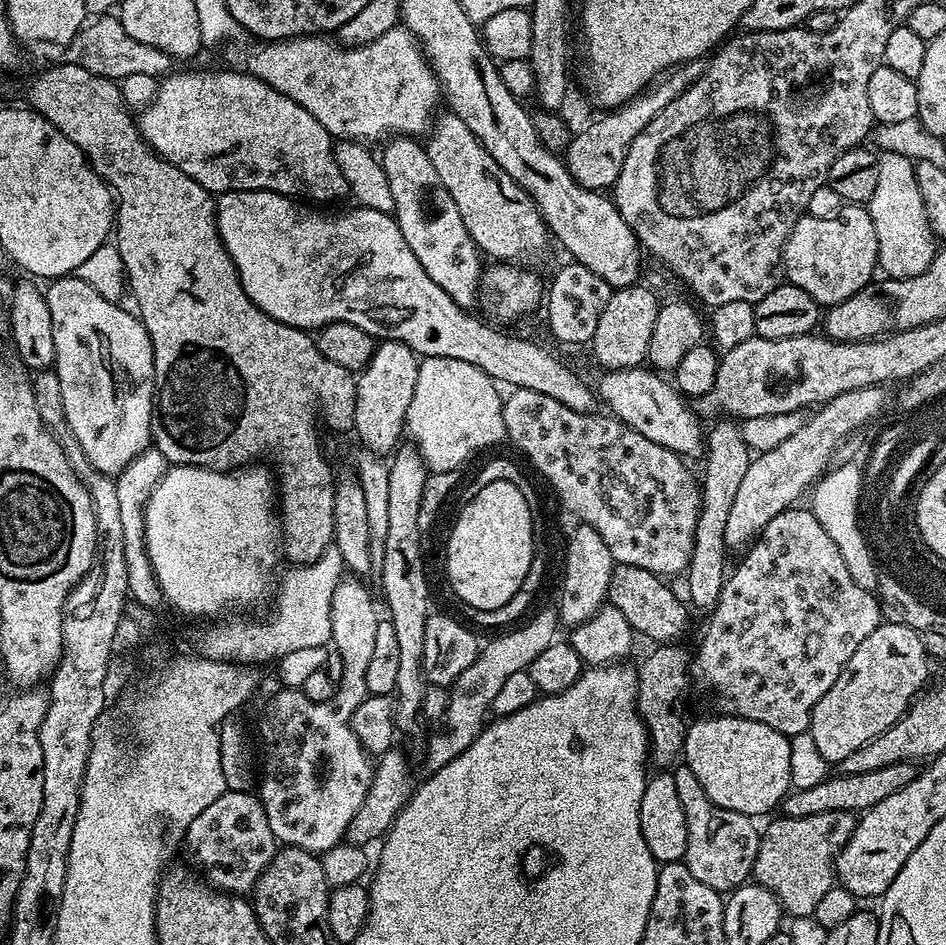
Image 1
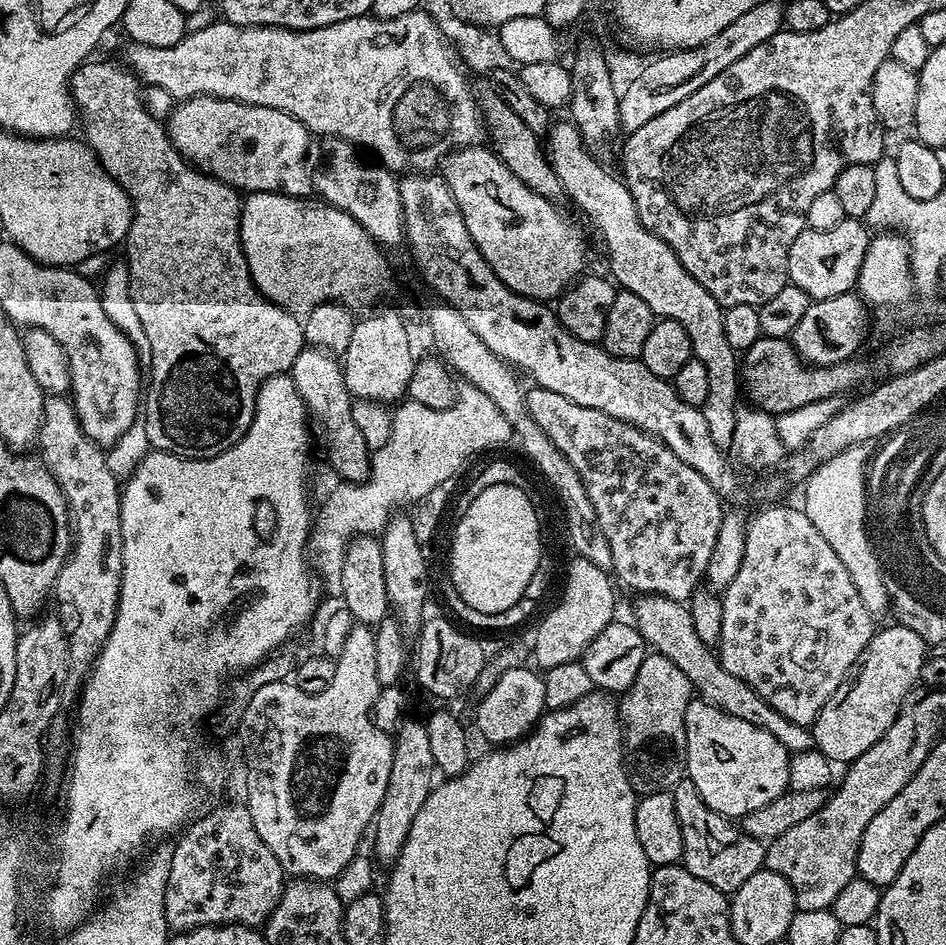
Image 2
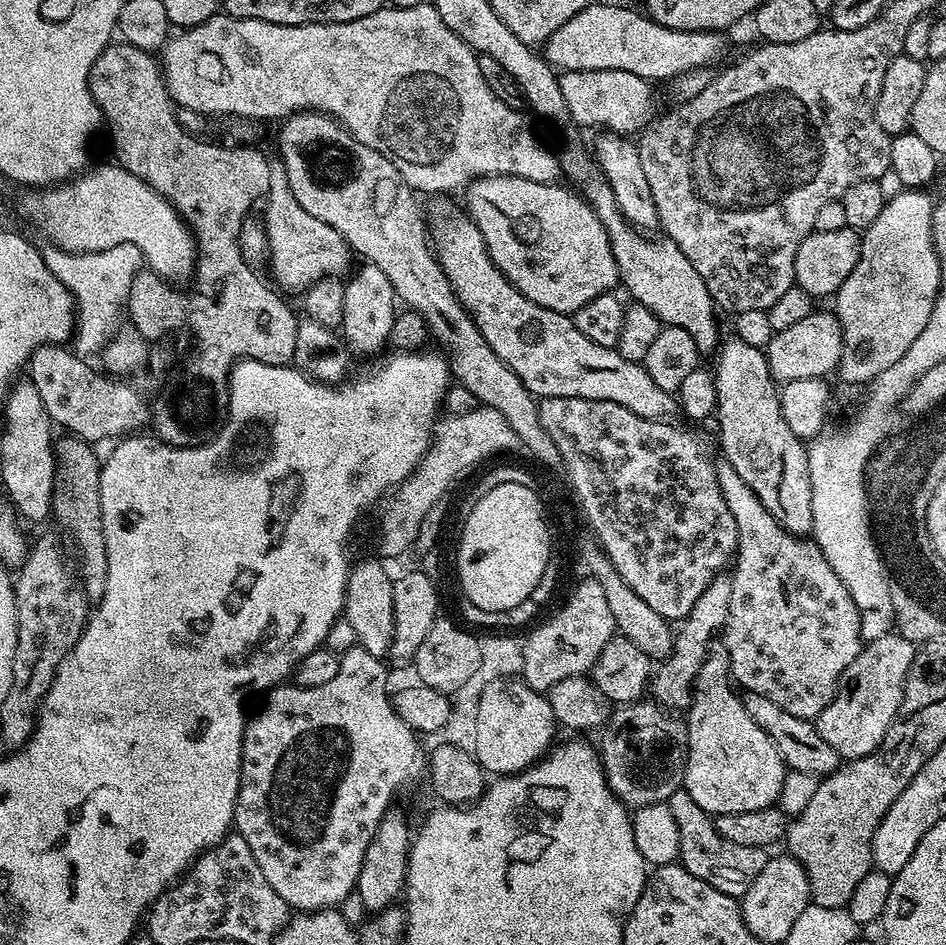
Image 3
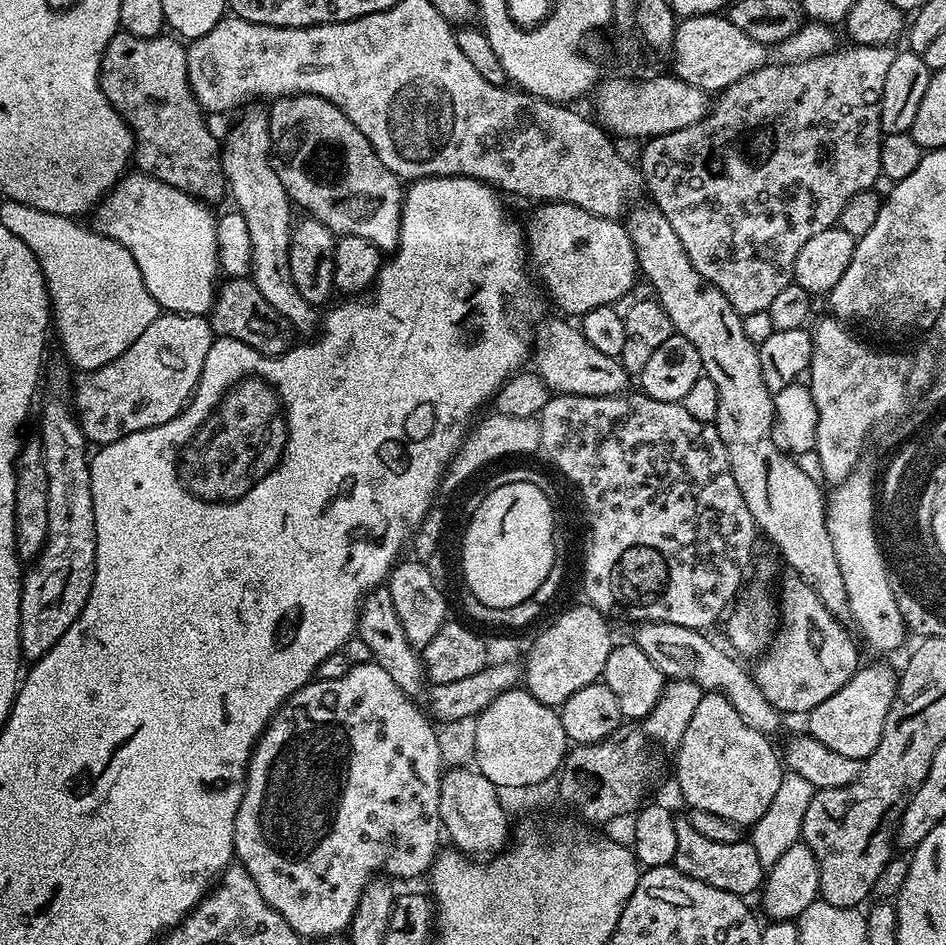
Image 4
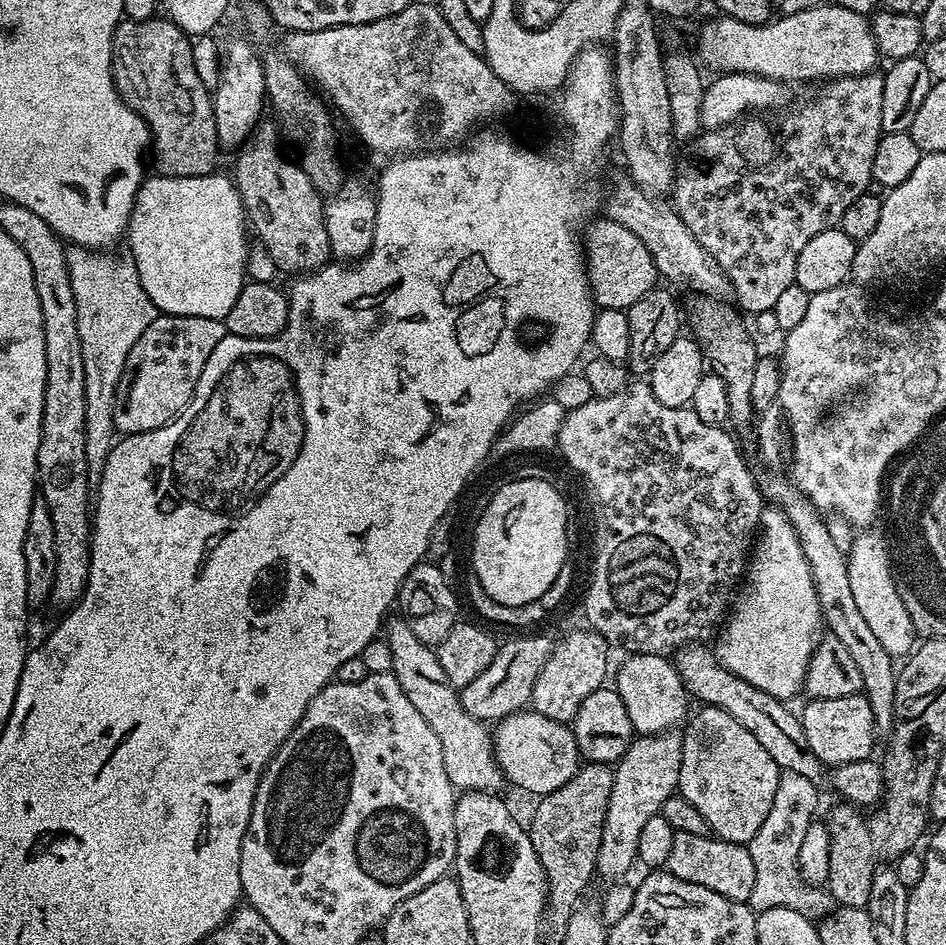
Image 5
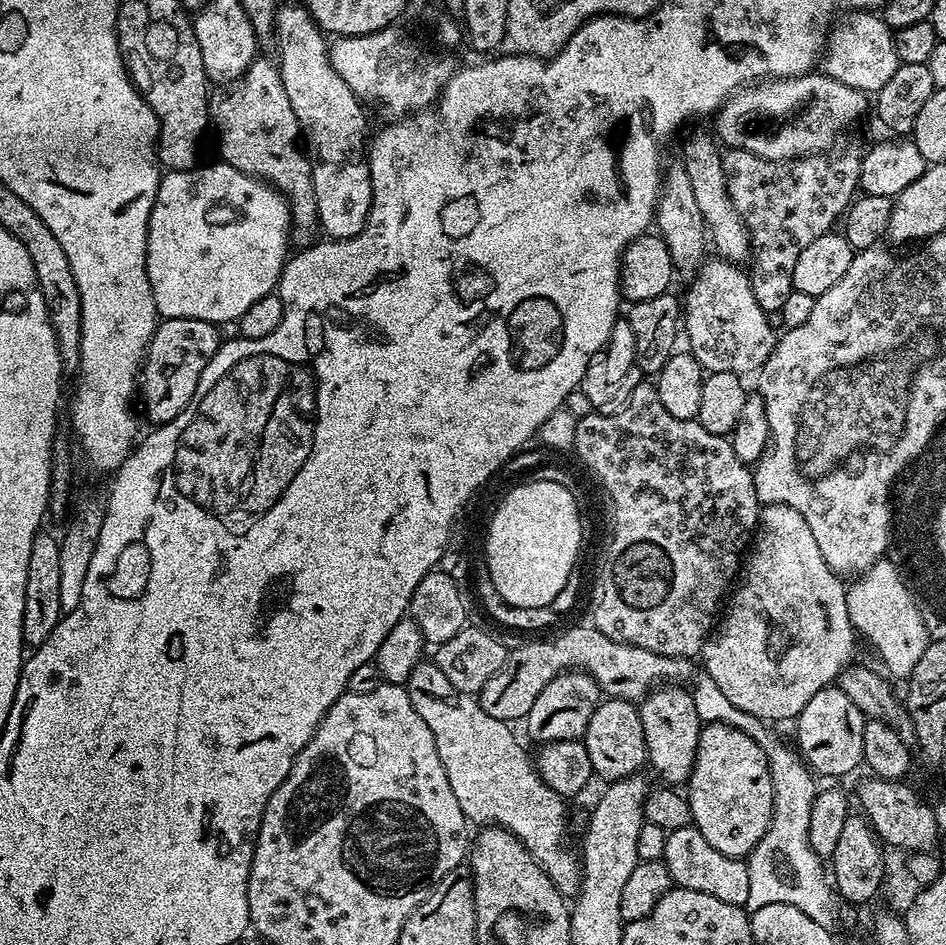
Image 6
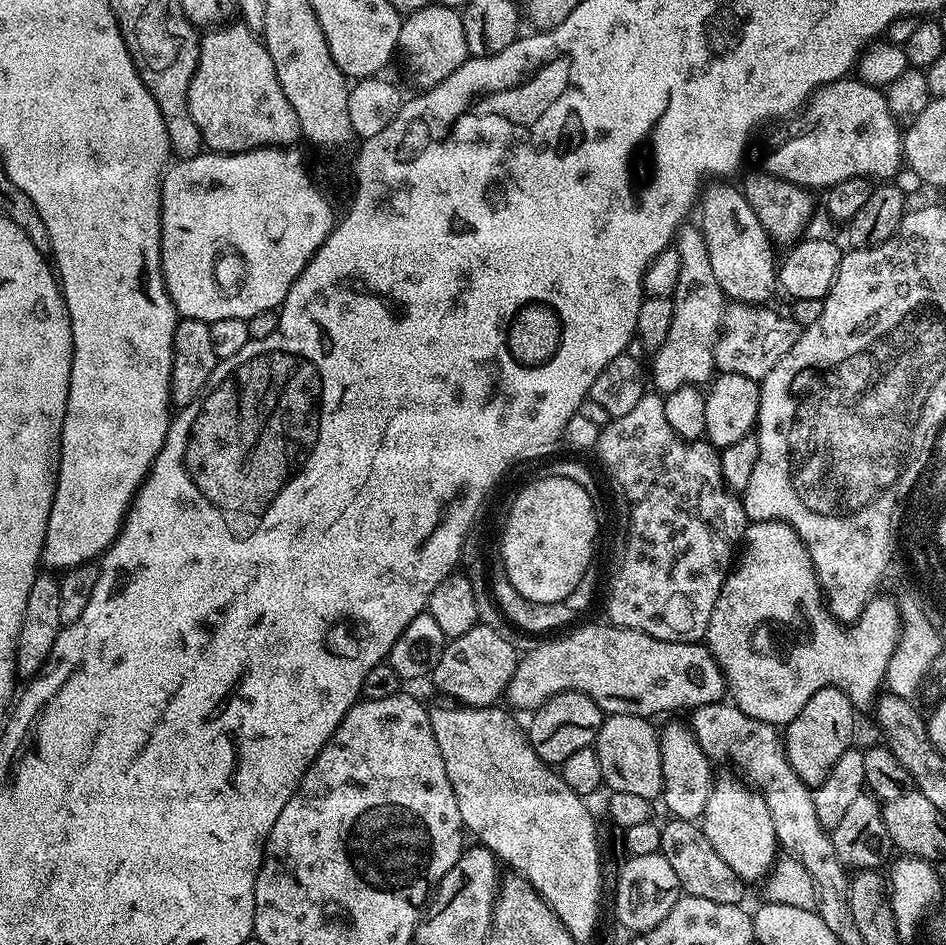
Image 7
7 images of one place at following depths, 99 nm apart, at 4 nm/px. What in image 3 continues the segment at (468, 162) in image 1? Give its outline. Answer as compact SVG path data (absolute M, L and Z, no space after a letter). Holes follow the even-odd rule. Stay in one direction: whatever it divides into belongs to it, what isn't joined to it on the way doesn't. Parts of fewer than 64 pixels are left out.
M481 176L479 180L472 181L471 184L463 189L462 195L464 195L465 204L463 204L463 207L466 209L468 216L478 226L478 230L486 242L486 250L490 254L492 265L497 268L526 299L530 302L534 302L538 306L546 306L546 310L571 314L578 311L582 306L586 306L586 302L590 302L594 298L598 298L607 292L612 292L613 289L617 287L620 275L618 274L618 266L614 262L612 243L596 211L592 209L583 195L577 194L571 187L568 187L569 189L560 187L561 185L559 183L539 184L538 182L530 182L526 178L518 178L517 176Z

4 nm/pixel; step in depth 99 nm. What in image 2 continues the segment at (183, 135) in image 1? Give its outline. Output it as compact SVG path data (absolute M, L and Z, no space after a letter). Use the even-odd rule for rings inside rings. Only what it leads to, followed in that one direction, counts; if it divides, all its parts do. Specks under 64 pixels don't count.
M191 96L188 100L179 101L175 105L176 109L169 114L166 119L166 127L168 129L168 137L170 142L180 151L185 160L189 164L194 165L200 169L201 172L207 172L209 176L213 176L215 180L220 180L224 184L229 184L232 188L239 190L244 194L251 194L254 192L277 192L278 194L286 194L287 196L298 196L301 198L308 198L314 192L314 180L310 175L308 176L308 139L310 133L308 127L302 122L298 122L298 118L294 118L290 114L286 114L282 110L274 110L270 106L254 106L253 104L243 104L237 100L227 100L226 98L214 98L213 96Z

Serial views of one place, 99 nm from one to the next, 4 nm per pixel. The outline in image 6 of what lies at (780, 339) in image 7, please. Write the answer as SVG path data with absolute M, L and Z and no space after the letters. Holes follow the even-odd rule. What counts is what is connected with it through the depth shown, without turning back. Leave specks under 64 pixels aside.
M707 259L684 294L682 328L688 340L686 346L705 373L755 373L773 352L778 339L754 296L751 277L742 271L731 261Z

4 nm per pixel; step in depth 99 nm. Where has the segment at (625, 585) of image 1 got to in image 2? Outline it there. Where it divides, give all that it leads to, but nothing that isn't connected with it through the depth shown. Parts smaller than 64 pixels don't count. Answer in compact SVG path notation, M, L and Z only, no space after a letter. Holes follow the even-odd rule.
M647 594L641 595L637 600L640 601L636 604L634 623L642 634L645 645L652 652L670 658L670 662L674 662L674 666L678 666L678 670L686 674L699 699L734 718L742 718L742 722L750 722L750 726L758 726L758 730L766 730L766 734L774 734L774 738L782 742L789 754L806 752L814 748L811 731L805 725L790 722L790 718L782 718L782 714L778 714L778 710L774 710L774 706L770 706L766 698L762 698L762 694L746 686L746 682L734 678L734 674L730 674L720 665L719 655L708 649L702 638L698 638L694 630L692 609L687 603Z

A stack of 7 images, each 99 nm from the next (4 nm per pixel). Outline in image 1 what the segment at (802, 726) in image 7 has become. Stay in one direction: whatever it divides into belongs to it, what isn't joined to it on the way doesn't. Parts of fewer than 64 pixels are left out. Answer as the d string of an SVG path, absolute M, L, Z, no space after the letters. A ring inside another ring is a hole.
M887 622L879 624L874 634L870 634L870 638L866 638L866 642L862 642L862 646L854 650L854 654L850 654L850 662L846 662L842 674L838 674L834 686L830 686L830 690L822 694L822 702L814 706L810 731L822 758L827 760L829 765L839 765L840 761L846 759L854 750L866 746L866 742L878 738L878 734L882 734L899 720L908 711L917 693L925 687L928 663L930 657L924 651L924 644L918 638L918 634L910 630L910 626Z

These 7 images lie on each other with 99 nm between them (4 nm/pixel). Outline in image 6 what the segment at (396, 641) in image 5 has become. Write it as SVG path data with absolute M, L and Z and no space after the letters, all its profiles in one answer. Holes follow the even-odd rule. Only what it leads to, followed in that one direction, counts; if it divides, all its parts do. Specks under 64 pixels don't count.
M421 662L412 668L407 682L410 702L414 702L414 710L422 717L422 722L430 726L430 734L434 734L434 746L438 746L438 758L442 758L442 770L446 770L446 778L450 778L450 790L454 790L454 798L458 798L458 806L462 806L462 814L476 826L495 826L512 832L526 846L528 853L542 866L542 870L554 882L554 886L565 898L575 897L580 891L582 877L582 860L572 848L564 843L568 840L568 808L565 797L559 796L536 772L533 757L528 756L520 740L511 732L509 721L490 718L486 710L478 703L475 695L460 692L442 674L442 670L434 662Z

